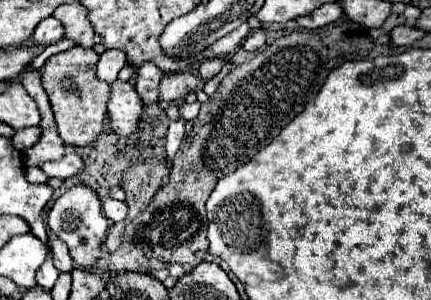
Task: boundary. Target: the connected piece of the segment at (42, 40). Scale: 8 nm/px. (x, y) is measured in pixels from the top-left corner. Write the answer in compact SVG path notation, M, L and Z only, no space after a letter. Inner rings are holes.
M46 18L46 20L42 20L38 26L36 26L36 30L34 30L34 34L30 36L30 40L28 40L28 44L54 44L54 42L58 42L60 38L64 38L64 28L62 28L62 24L56 20L56 18Z

